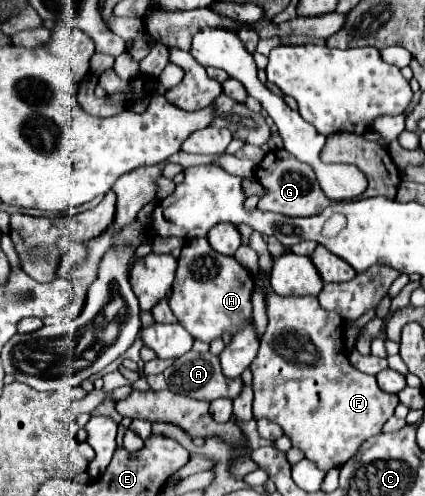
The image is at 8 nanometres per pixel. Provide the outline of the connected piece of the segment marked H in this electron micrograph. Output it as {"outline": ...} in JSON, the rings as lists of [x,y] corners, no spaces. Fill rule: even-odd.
{"outline":[[[198,239],[182,247],[168,305],[194,339],[210,343],[224,331],[228,331],[230,335],[236,333],[238,327],[242,327],[250,319],[252,289],[252,275],[234,257],[214,251],[208,239]]]}

